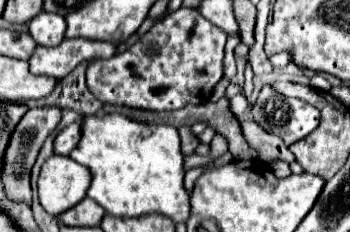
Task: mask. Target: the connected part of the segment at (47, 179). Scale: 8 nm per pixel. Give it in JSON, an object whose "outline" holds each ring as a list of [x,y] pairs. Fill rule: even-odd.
{"outline":[[[52,154],[44,162],[38,178],[40,204],[48,214],[58,216],[86,198],[90,182],[92,172],[86,166],[70,160],[70,156]]]}

